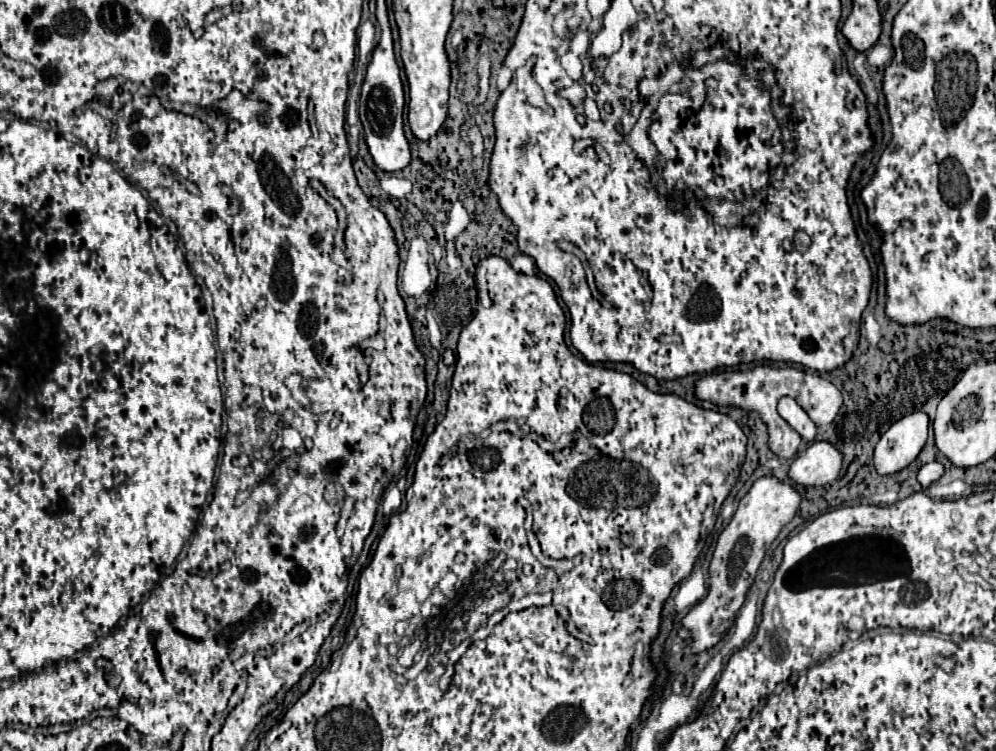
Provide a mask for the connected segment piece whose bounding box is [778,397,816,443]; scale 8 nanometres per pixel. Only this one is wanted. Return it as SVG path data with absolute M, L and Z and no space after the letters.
M782 397L778 401L778 415L804 439L804 443L812 443L816 437L816 425L810 421L806 411L792 399Z

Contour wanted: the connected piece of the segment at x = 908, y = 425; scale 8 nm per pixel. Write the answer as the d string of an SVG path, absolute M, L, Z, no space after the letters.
M916 411L896 421L874 449L874 469L878 475L894 475L906 469L922 451L928 439L930 419Z

